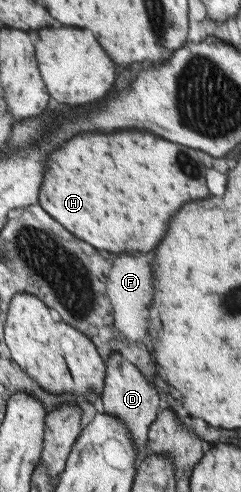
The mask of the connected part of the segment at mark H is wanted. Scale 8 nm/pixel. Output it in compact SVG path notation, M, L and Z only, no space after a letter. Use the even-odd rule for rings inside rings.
M127 130L127 132L111 132L111 134L79 134L73 136L73 140L69 140L69 144L65 144L65 148L57 148L57 152L53 152L53 156L49 156L49 164L45 164L45 184L41 184L41 200L37 203L55 222L59 222L65 230L69 230L75 238L91 244L93 248L99 250L107 250L107 252L149 252L157 246L157 242L163 238L167 224L171 220L171 216L189 200L197 200L197 198L205 198L207 186L205 186L205 170L209 168L211 158L205 152L199 150L189 150L181 144L173 144L167 142L163 138L157 138L149 132L139 132L139 130Z

